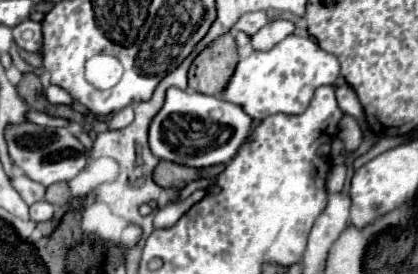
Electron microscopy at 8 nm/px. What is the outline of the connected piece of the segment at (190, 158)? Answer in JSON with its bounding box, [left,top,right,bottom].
[149,88,253,168]

